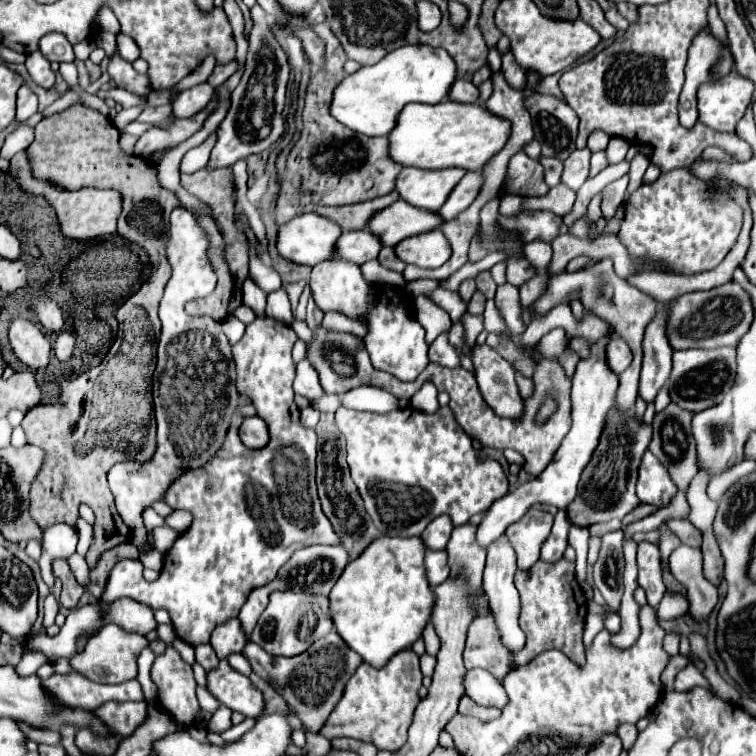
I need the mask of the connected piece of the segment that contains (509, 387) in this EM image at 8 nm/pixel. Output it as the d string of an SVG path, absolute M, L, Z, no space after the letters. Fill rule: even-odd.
M486 344L472 348L472 364L486 404L500 416L520 418L522 396L514 382L514 368Z

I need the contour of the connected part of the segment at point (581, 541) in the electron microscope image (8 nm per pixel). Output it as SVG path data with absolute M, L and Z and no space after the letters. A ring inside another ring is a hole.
M572 525L569 529L568 543L576 553L575 576L577 582L581 583L587 579L587 554L588 540L590 534L587 528Z

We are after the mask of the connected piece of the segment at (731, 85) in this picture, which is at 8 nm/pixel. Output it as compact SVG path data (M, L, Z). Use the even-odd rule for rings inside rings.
M736 70L718 82L700 86L698 90L698 112L700 122L720 132L734 132L736 122L752 100L752 82L742 78Z

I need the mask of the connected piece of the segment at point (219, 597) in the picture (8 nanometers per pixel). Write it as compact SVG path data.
M268 316L258 318L246 326L244 336L232 346L232 360L236 366L236 388L250 398L256 408L256 414L268 424L270 442L260 450L250 450L240 442L238 423L232 423L222 444L222 450L218 450L200 468L184 470L178 478L174 478L168 490L164 492L164 502L172 508L190 510L194 514L190 528L182 532L174 546L164 554L162 572L153 582L143 578L143 565L140 560L124 558L116 562L102 592L102 602L114 602L116 598L128 596L140 600L152 610L164 608L170 612L178 638L182 638L190 646L198 646L210 640L210 634L218 624L232 616L238 616L248 594L256 586L272 582L280 566L288 562L288 558L296 550L312 544L340 544L340 536L334 532L330 520L322 512L316 492L316 432L300 422L300 410L294 402L294 360L290 356L290 350L296 340L298 338L288 324Z

